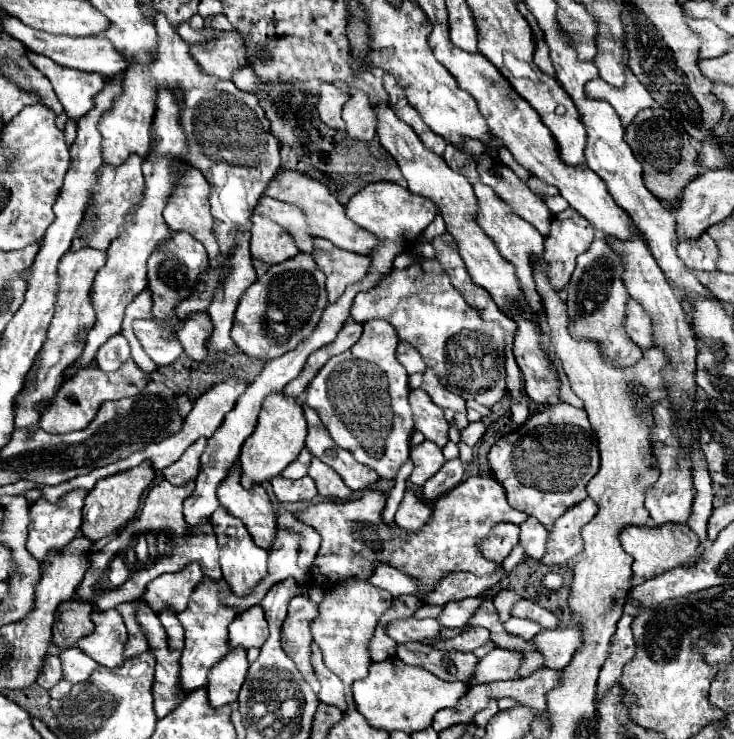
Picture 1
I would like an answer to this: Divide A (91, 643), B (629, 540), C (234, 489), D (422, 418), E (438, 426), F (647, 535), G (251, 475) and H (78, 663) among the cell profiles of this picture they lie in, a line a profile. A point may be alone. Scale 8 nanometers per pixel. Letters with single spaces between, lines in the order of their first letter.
A
B F
C
D E
G
H

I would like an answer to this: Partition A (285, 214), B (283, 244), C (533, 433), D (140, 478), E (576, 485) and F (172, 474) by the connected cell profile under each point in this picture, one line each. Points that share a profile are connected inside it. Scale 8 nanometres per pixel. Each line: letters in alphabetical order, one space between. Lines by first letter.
A
B
C E
D
F

